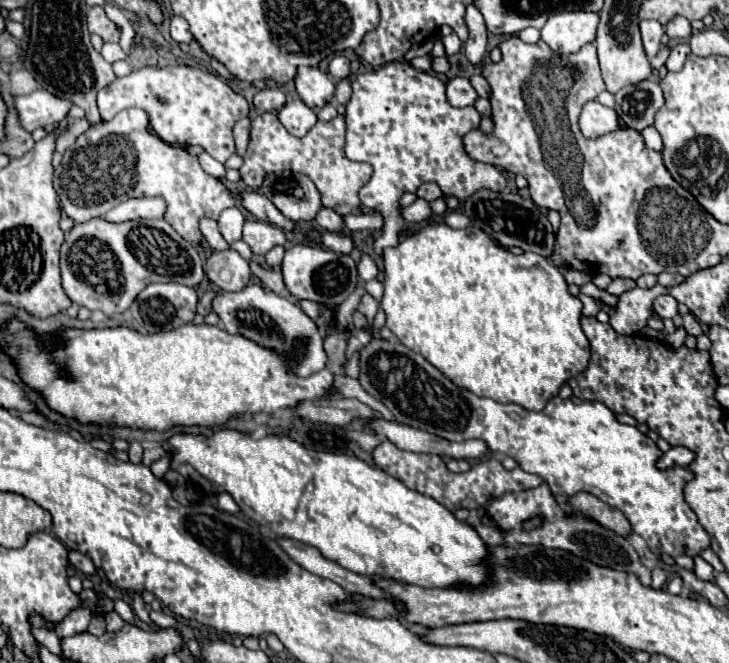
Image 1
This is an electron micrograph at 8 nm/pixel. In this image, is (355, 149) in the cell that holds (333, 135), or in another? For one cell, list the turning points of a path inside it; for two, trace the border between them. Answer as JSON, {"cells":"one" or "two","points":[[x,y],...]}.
{"cells":"two","points":[[345,115],[344,151],[346,152],[346,157],[352,161],[369,163],[373,167],[370,180],[359,192],[361,204]]}

